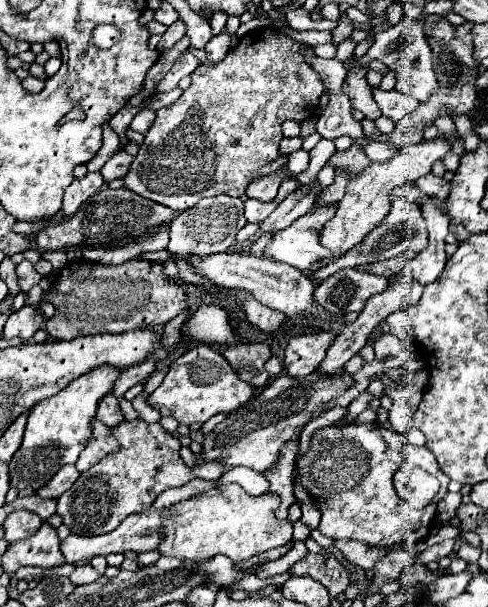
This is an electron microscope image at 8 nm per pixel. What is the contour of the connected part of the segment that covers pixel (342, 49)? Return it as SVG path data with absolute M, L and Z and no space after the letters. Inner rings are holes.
M346 39L346 41L342 41L342 43L337 46L336 59L340 61L346 61L346 59L350 59L350 57L352 57L352 51L354 51L354 47L356 47L356 43L354 43L352 39Z

